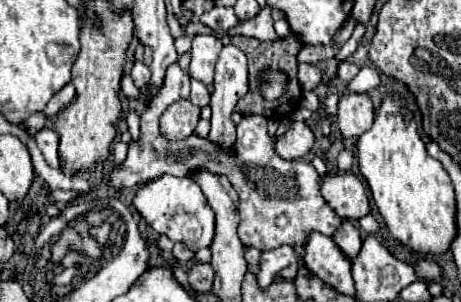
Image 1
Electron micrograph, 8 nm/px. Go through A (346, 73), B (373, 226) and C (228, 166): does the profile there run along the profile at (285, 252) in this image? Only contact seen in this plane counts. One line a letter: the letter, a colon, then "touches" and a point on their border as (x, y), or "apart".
A: apart
B: apart
C: touches (278, 247)

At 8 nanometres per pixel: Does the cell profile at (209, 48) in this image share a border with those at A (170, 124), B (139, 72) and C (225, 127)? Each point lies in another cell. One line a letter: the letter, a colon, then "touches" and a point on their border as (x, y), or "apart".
A: apart
B: apart
C: touches (215, 64)

